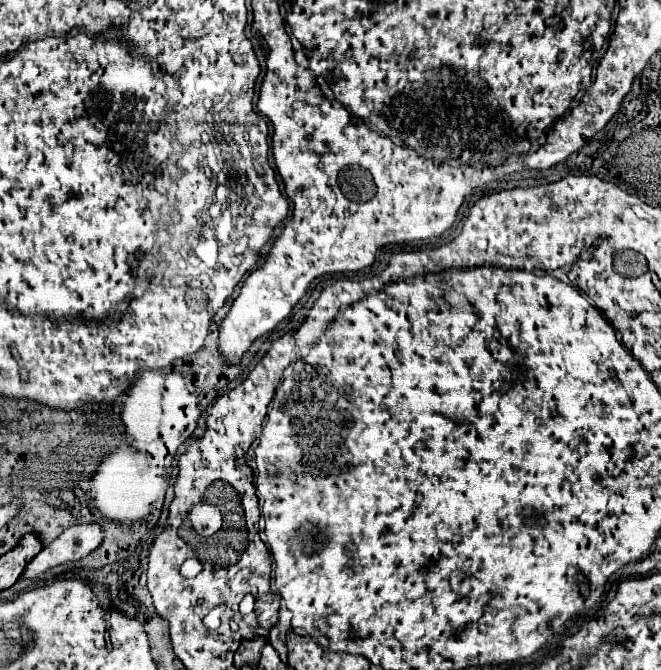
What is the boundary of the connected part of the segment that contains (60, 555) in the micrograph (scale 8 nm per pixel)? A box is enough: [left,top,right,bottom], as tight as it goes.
[20,523,104,579]

